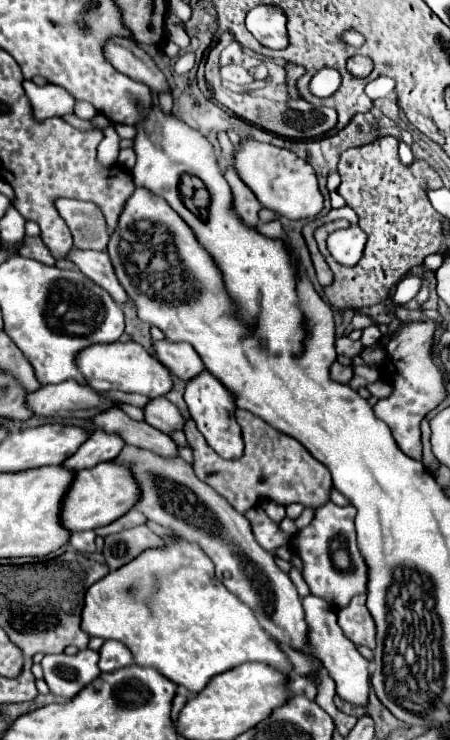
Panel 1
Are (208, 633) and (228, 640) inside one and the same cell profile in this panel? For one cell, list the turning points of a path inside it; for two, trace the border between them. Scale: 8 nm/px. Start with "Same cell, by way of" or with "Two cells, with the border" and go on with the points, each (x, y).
Same cell, by way of (218, 633)

